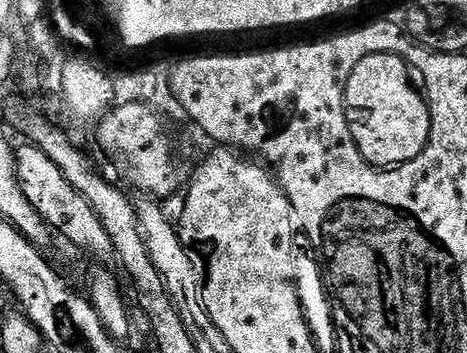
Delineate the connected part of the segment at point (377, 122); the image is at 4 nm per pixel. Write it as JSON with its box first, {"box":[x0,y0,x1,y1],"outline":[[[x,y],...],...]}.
{"box":[349,54,429,170],"outline":[[[371,54],[373,60],[365,58],[365,64],[349,80],[349,90],[359,90],[359,152],[368,164],[382,170],[419,158],[429,144],[428,102],[420,91],[409,92],[414,85],[410,68],[404,55],[393,60],[396,54]]]}

